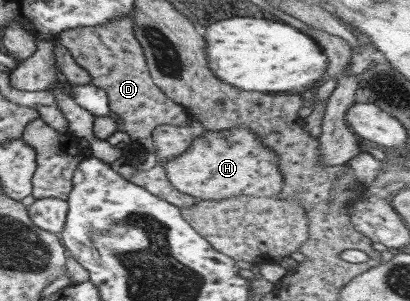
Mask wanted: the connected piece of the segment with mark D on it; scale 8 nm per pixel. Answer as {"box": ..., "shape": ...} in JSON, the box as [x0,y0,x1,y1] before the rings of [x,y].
{"box":[59,17,189,153],"shape":[[[117,17],[113,21],[107,21],[105,25],[66,29],[64,32],[59,32],[59,44],[69,51],[73,61],[81,69],[88,72],[90,84],[105,90],[109,110],[119,118],[121,130],[130,137],[131,144],[142,152],[154,153],[151,139],[153,129],[159,125],[185,126],[185,122],[189,122],[189,119],[187,119],[186,109],[171,101],[152,82],[143,51],[137,39],[133,37],[132,28],[130,17]]]}

